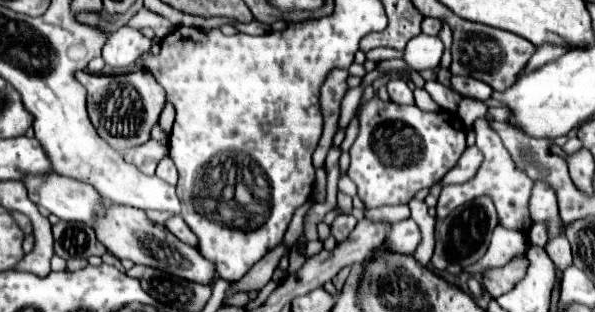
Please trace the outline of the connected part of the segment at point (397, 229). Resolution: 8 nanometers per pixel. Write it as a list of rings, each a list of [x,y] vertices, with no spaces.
[[[413,218],[401,220],[391,224],[389,236],[387,236],[387,248],[385,252],[395,252],[395,254],[411,254],[421,240],[419,228]]]

